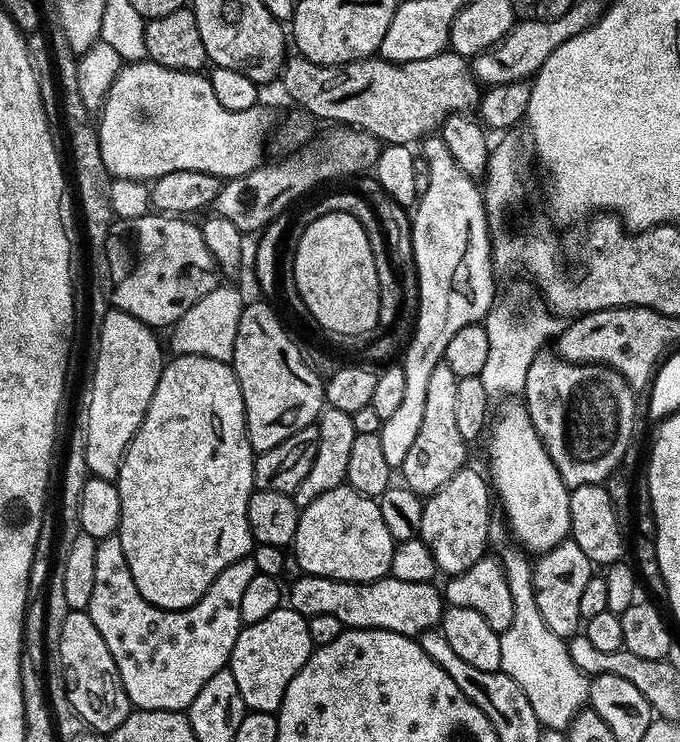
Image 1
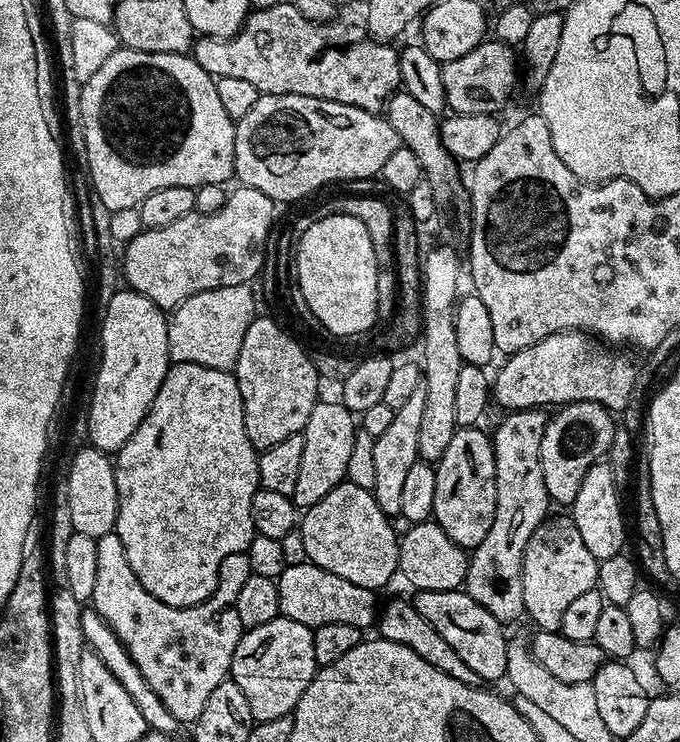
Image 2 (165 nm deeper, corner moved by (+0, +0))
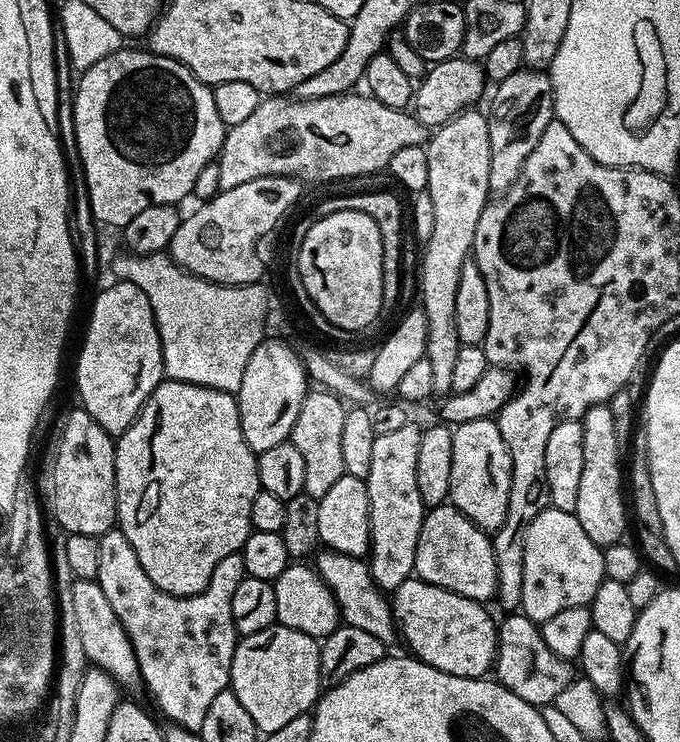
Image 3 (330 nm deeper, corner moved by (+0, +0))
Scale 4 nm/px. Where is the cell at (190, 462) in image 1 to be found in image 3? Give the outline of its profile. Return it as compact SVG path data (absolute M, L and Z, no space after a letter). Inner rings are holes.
M167 378L161 380L160 385L153 390L140 413L136 415L136 421L116 440L116 519L119 532L124 535L126 542L130 542L130 546L134 546L134 554L138 554L142 570L150 574L150 582L154 582L154 586L175 596L198 594L206 590L214 574L214 566L218 566L218 562L222 562L226 554L234 554L243 549L246 538L254 531L250 522L250 506L254 503L254 494L262 490L256 457L257 453L250 450L246 438L242 438L242 422L233 393Z

